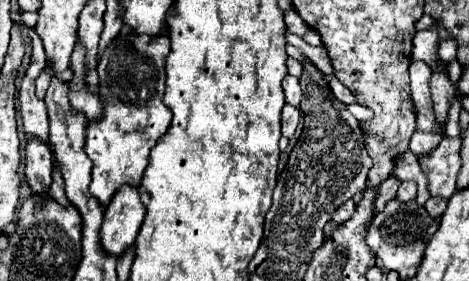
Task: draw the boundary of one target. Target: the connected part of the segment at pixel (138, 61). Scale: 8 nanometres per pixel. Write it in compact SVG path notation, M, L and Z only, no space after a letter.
M118 34L104 50L96 68L100 76L102 118L86 126L86 154L94 162L90 192L108 204L122 184L138 184L150 158L150 150L166 134L172 110L162 102L166 88L166 56L170 50L168 36Z

